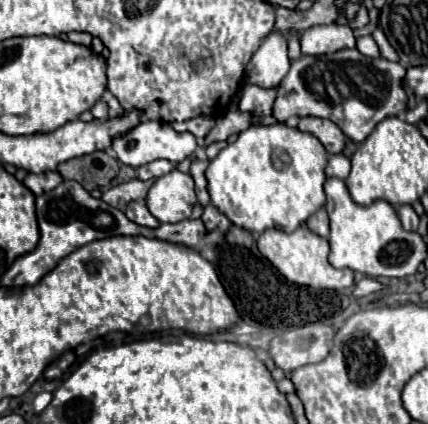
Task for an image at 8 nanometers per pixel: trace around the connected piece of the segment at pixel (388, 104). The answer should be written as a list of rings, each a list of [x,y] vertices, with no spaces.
[[[338,50],[326,56],[302,56],[290,64],[288,74],[276,88],[272,116],[286,122],[292,116],[330,118],[352,142],[364,142],[378,122],[406,110],[406,90],[400,80],[406,68],[386,58],[368,58],[358,50]]]

